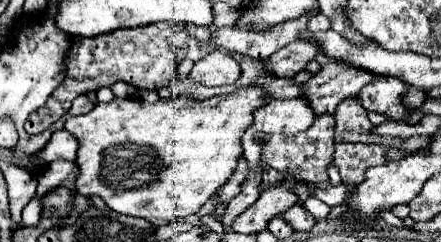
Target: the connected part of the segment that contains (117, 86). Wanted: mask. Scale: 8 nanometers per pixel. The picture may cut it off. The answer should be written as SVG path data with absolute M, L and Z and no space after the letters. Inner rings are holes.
M117 82L111 87L115 98L136 98L138 89L135 86L129 86L126 82ZM133 88L133 90L131 90Z

